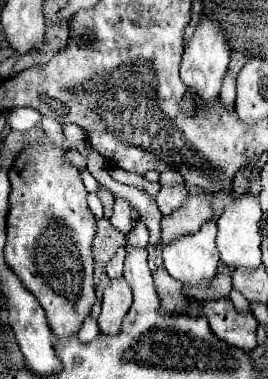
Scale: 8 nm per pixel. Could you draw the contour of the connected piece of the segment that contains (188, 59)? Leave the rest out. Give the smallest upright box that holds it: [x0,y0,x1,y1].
[181,17,229,107]

